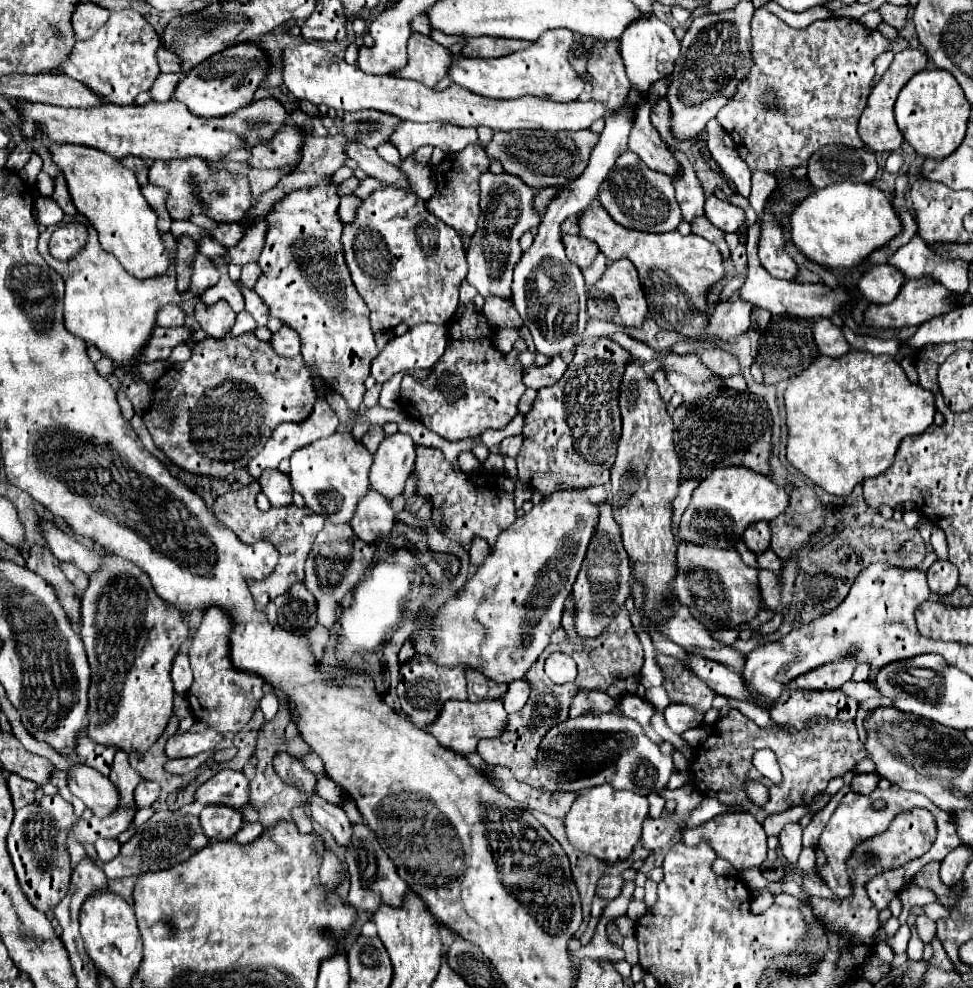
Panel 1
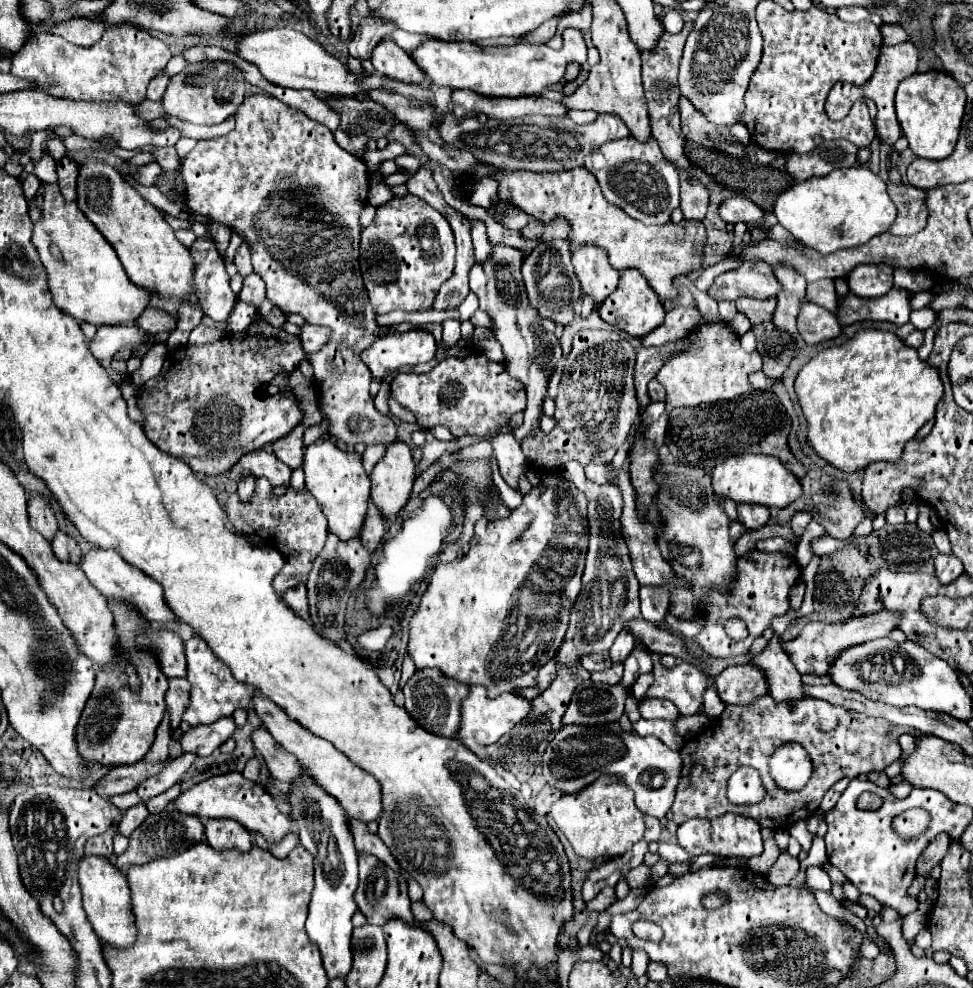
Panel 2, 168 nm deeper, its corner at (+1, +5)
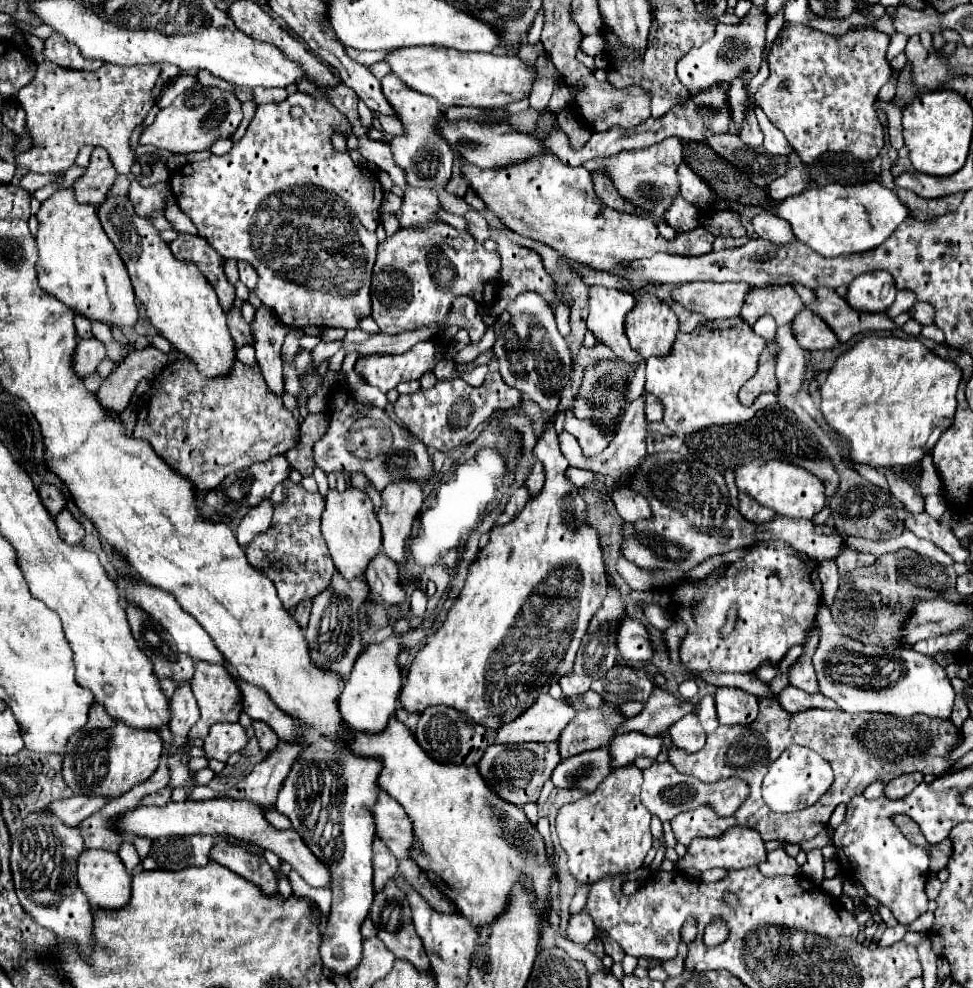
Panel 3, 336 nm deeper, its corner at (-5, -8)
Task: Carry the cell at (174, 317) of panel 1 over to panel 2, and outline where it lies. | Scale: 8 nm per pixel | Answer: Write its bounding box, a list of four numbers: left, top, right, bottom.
[136,306,176,334]

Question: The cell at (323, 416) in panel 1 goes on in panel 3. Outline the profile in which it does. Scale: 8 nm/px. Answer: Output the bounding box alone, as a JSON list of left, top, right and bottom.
[236,499,273,547]

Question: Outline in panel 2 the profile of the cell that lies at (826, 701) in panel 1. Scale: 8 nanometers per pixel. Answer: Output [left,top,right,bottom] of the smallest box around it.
[754,638,804,702]

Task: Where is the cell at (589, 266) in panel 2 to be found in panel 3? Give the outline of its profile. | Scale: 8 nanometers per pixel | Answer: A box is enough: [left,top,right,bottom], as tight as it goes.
[588,287,644,367]

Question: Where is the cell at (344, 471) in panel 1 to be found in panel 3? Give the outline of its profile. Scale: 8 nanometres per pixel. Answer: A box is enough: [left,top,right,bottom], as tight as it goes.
[322,487,382,581]

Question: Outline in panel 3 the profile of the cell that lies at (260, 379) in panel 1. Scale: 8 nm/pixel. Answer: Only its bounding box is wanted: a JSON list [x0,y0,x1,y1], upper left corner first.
[132,357,300,493]

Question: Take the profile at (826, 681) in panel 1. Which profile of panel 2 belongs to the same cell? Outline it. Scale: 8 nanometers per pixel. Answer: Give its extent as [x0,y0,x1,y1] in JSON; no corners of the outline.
[782,612,898,676]

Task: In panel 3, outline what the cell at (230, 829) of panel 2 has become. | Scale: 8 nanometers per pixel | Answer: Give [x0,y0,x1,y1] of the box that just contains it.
[210,841,278,897]

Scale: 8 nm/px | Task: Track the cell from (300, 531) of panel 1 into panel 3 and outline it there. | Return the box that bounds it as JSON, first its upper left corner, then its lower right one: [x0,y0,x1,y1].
[246,479,334,611]

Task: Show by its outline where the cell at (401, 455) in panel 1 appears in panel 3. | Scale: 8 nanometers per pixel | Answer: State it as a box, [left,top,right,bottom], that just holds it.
[378,479,422,563]

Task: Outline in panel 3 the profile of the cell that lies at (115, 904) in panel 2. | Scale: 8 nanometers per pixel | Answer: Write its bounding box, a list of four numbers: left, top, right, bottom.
[76,849,130,909]

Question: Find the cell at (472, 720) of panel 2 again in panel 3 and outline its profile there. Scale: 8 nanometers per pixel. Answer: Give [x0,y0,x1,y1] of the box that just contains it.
[496,693,576,743]

